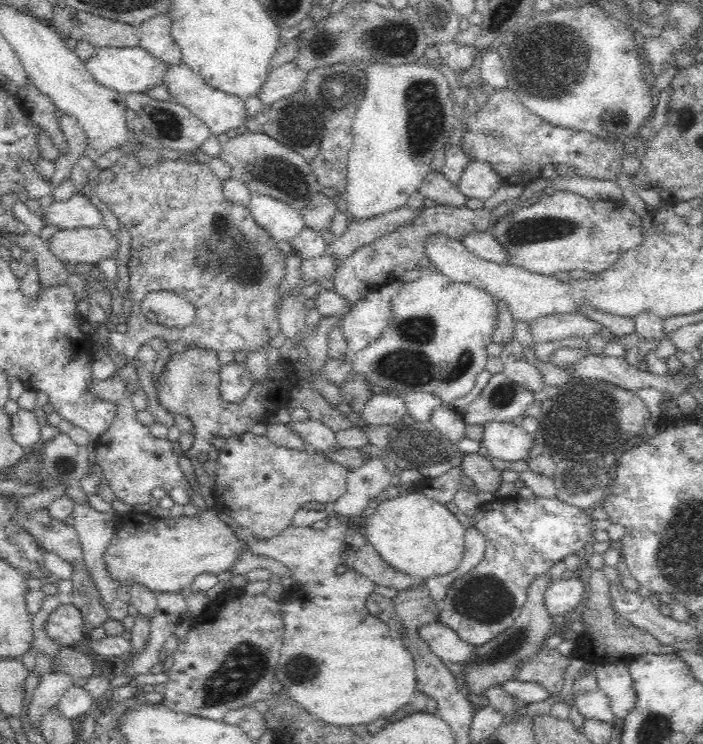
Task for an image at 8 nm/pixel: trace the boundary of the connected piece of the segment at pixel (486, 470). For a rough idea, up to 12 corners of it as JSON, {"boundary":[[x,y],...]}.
{"boundary":[[466,454],[462,473],[483,497],[496,497],[503,480],[487,455]]}

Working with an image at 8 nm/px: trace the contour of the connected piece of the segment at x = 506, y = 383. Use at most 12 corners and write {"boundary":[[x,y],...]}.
{"boundary":[[496,373],[461,417],[465,425],[520,419],[534,392]]}

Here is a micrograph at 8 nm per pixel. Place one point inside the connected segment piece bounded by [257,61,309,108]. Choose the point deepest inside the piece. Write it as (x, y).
(288, 79)

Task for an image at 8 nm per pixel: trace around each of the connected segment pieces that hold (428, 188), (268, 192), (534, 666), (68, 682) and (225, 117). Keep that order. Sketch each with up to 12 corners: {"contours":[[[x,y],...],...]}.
{"contours":[[[433,170],[417,190],[436,205],[462,208],[468,198]],[[261,130],[218,156],[251,194],[301,209],[321,192],[309,162]],[[545,648],[522,663],[515,678],[558,695],[572,656]],[[63,672],[45,674],[29,702],[28,723],[39,727],[73,684]],[[184,63],[169,66],[171,102],[214,138],[244,130],[245,100],[211,88]]]}

